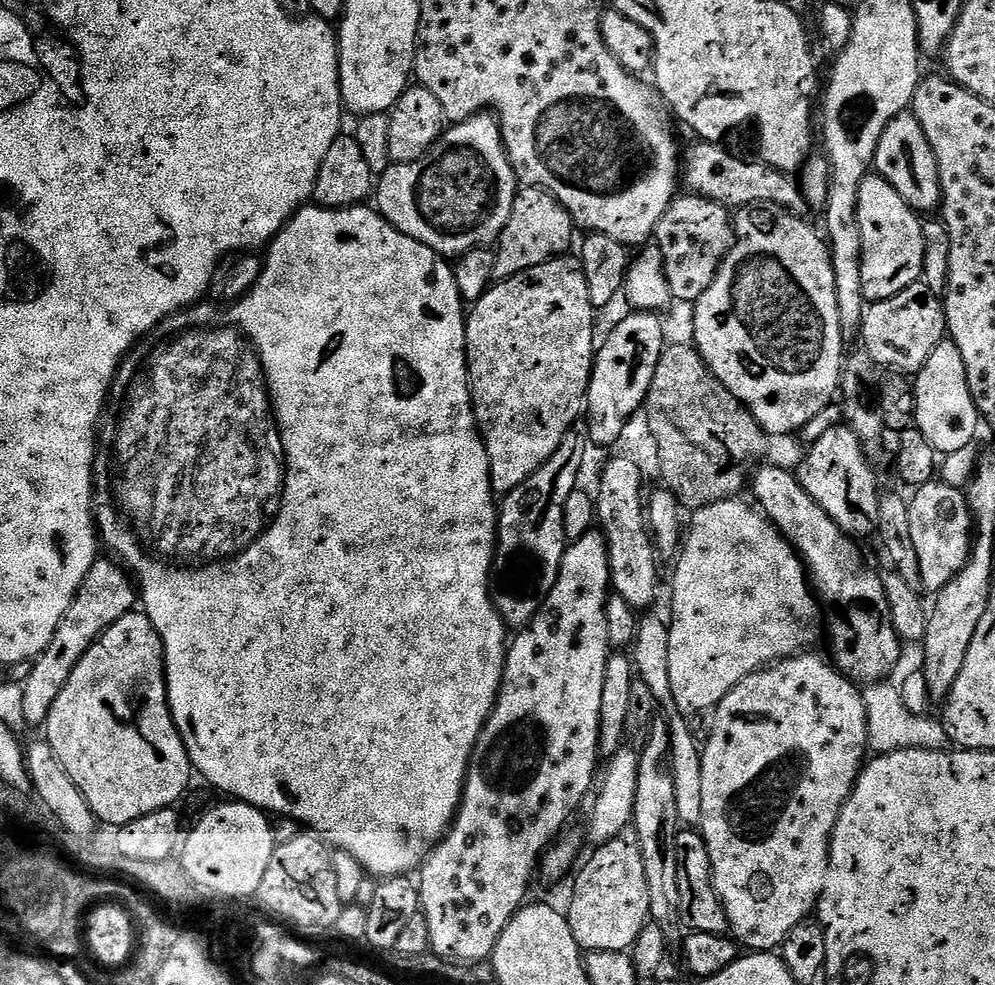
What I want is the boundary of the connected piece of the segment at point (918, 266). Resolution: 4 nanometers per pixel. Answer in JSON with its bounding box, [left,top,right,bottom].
[858,174,924,301]

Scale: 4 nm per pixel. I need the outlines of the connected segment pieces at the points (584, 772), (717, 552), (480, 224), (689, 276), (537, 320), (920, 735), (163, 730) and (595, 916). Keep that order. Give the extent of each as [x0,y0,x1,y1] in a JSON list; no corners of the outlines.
[[418,531,611,966],[668,498,822,718],[374,114,518,258],[654,195,734,302],[466,254,596,494],[863,682,949,754],[46,610,194,826],[566,826,650,953]]

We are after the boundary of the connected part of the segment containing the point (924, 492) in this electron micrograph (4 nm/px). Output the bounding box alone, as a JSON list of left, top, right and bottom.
[908,482,974,593]

